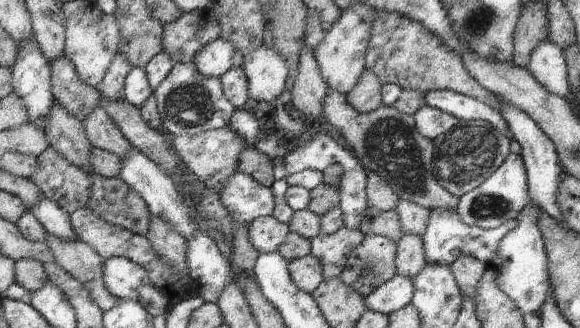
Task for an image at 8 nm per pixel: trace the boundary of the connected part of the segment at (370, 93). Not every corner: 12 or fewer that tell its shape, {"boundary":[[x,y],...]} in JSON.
{"boundary":[[365,68],[346,95],[358,112],[383,105],[382,84]]}

